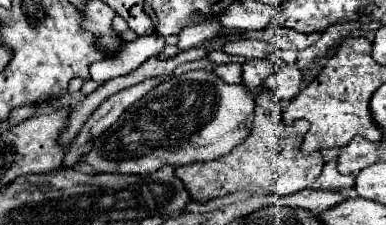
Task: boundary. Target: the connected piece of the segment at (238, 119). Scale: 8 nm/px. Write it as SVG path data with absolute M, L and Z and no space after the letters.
M190 71L186 75L174 77L172 81L160 83L146 97L128 107L122 117L100 135L82 161L90 163L96 173L126 173L126 175L146 175L154 173L164 165L180 167L196 161L210 161L228 151L232 151L244 137L248 137L254 121L254 97L252 91L244 89L244 85L228 85L212 71Z

